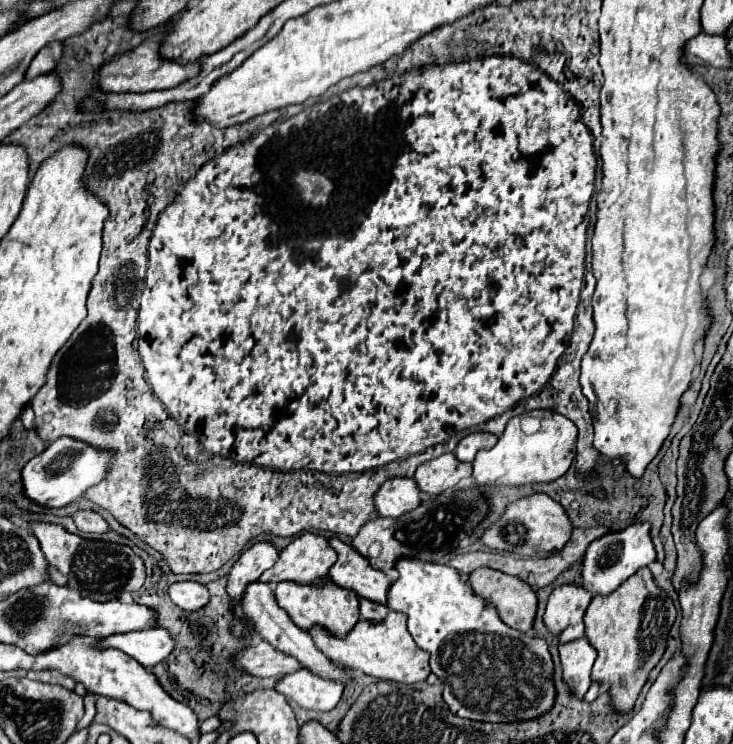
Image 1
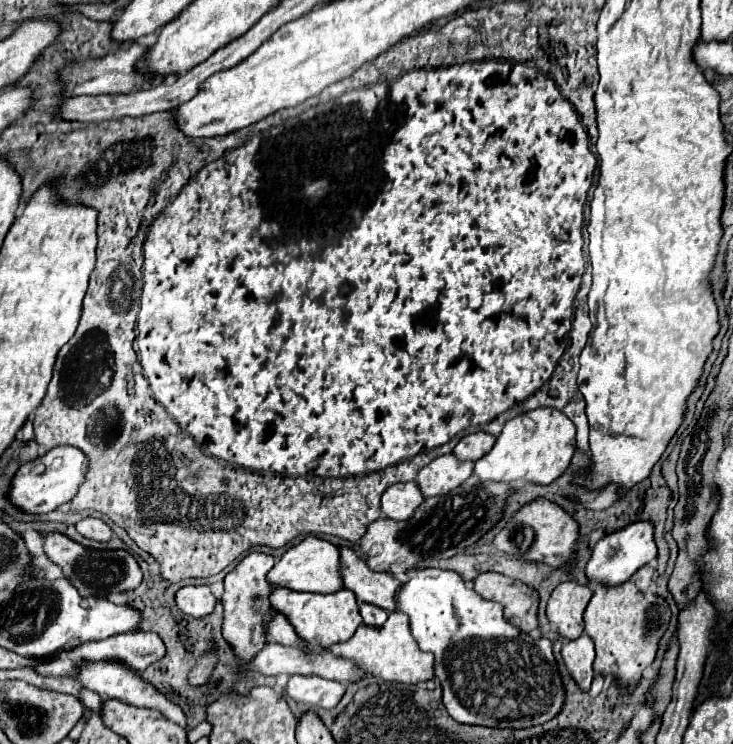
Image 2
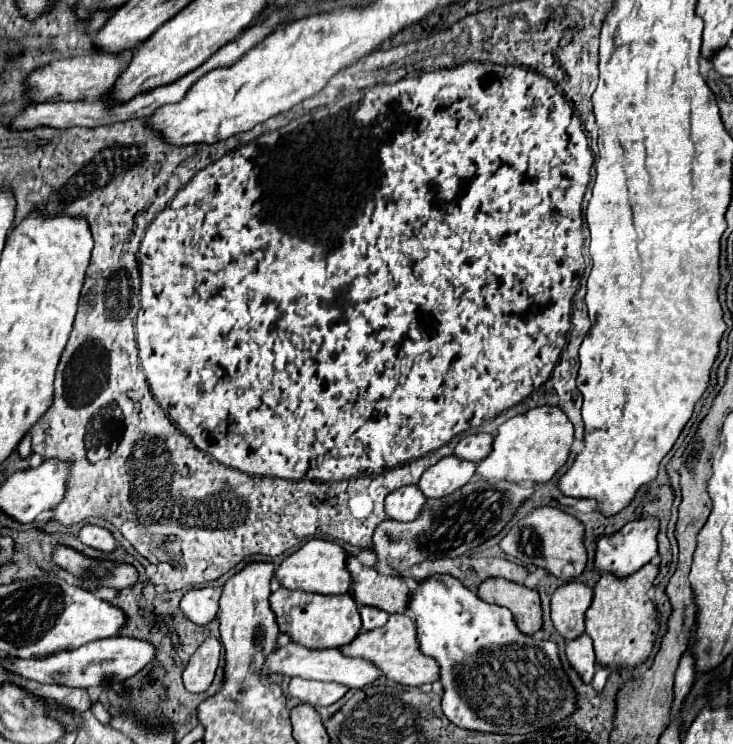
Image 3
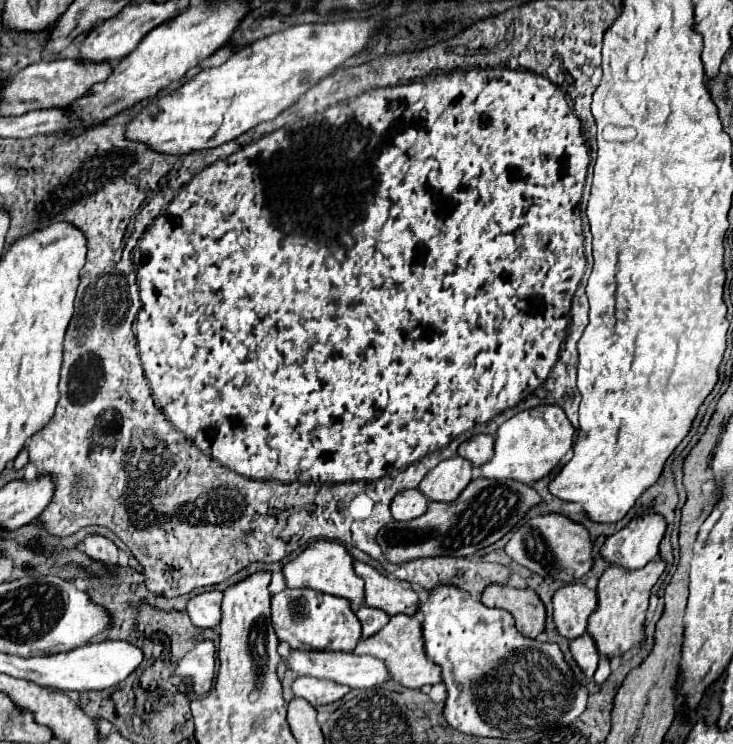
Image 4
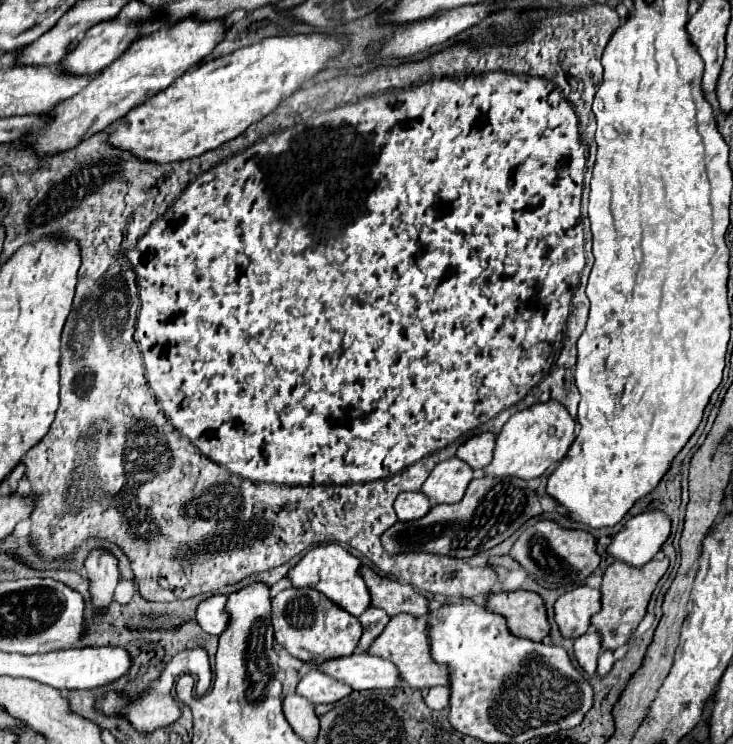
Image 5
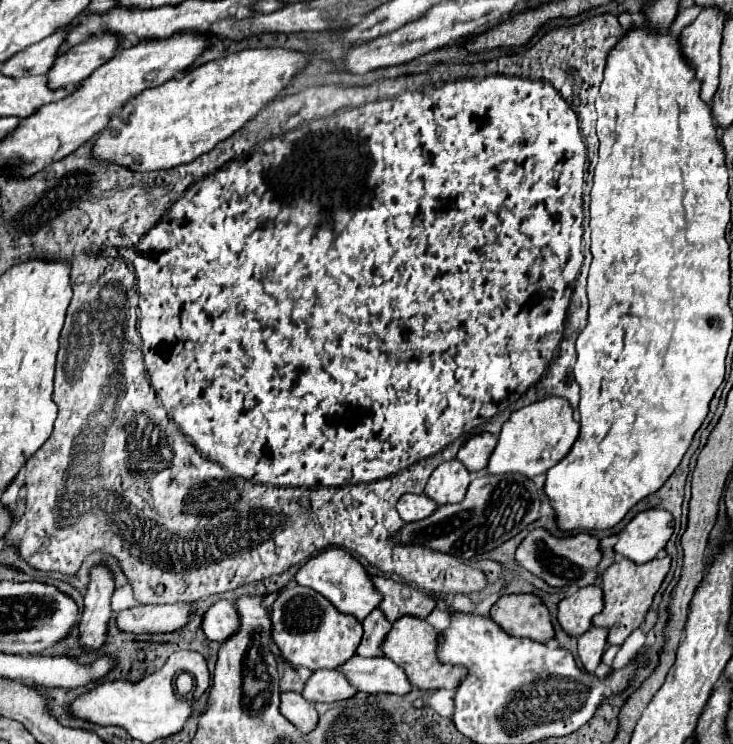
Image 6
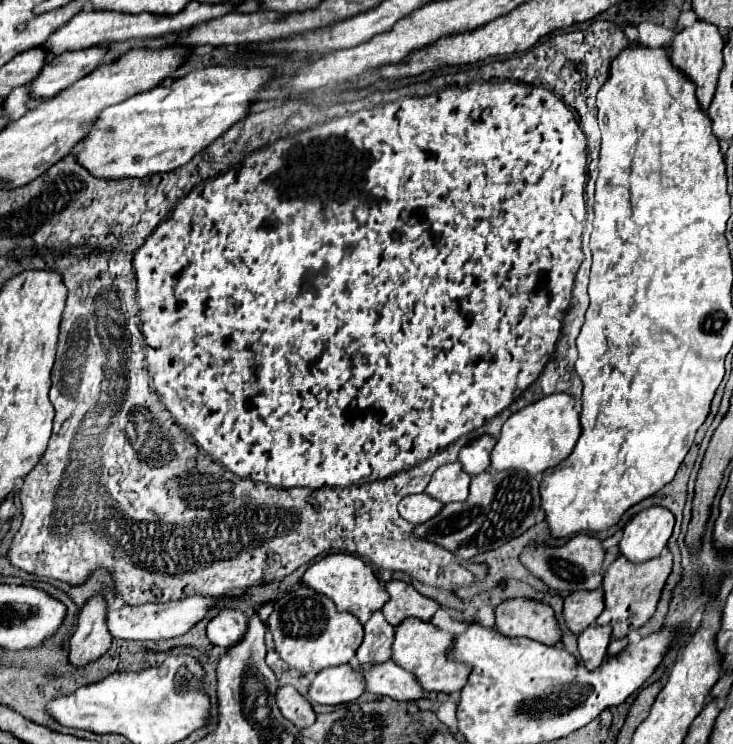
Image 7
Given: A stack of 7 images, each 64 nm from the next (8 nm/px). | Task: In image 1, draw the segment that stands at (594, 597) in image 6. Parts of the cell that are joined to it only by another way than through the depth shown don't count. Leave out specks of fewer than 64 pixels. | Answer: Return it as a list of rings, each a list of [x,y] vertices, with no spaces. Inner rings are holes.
[[[564,584],[558,586],[550,598],[544,612],[544,624],[552,636],[560,642],[572,642],[584,636],[584,612],[592,594],[588,594],[582,586]]]

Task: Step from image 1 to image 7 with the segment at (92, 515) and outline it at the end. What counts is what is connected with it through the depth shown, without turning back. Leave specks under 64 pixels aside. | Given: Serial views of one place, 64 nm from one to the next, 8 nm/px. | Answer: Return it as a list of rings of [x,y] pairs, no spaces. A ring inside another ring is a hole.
[[[94,594],[86,600],[74,636],[70,638],[70,662],[74,666],[86,666],[102,656],[112,642],[112,634],[106,626],[108,604],[104,594]]]

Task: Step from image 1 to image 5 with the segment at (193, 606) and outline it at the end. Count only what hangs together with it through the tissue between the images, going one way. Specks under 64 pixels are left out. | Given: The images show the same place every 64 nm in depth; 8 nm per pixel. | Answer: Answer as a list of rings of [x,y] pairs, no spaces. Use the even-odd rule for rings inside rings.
[[[214,594],[202,600],[196,608],[196,622],[198,626],[214,636],[220,636],[226,628],[228,622],[228,612],[224,610],[226,596],[224,594]]]

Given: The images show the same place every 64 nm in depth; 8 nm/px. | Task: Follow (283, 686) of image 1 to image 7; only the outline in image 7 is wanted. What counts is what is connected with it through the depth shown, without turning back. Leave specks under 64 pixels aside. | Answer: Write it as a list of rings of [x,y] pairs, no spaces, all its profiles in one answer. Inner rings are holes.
[[[342,664],[336,668],[326,668],[316,674],[308,688],[308,700],[318,704],[344,704],[356,700],[364,692],[362,676],[350,666]]]

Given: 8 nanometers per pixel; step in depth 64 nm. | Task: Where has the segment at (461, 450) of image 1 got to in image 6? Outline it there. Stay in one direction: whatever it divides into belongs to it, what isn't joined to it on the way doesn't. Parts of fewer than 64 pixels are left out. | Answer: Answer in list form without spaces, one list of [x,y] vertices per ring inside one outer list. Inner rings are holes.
[[[482,432],[472,436],[460,450],[458,450],[458,460],[464,462],[464,466],[470,472],[478,472],[486,468],[490,454],[494,452],[496,446],[496,436],[490,432]]]

